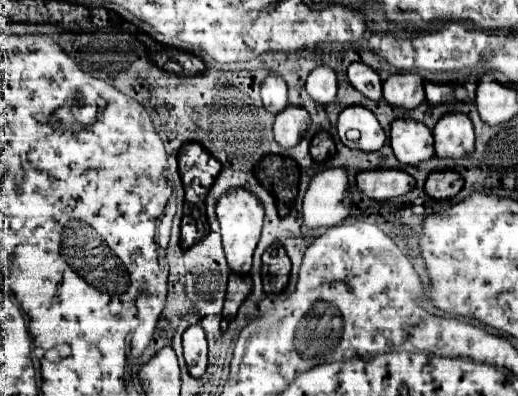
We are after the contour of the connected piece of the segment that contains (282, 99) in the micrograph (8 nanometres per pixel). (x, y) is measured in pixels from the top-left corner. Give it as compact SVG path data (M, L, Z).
M270 76L262 84L262 102L270 114L278 114L288 106L288 90L286 82L280 76Z

